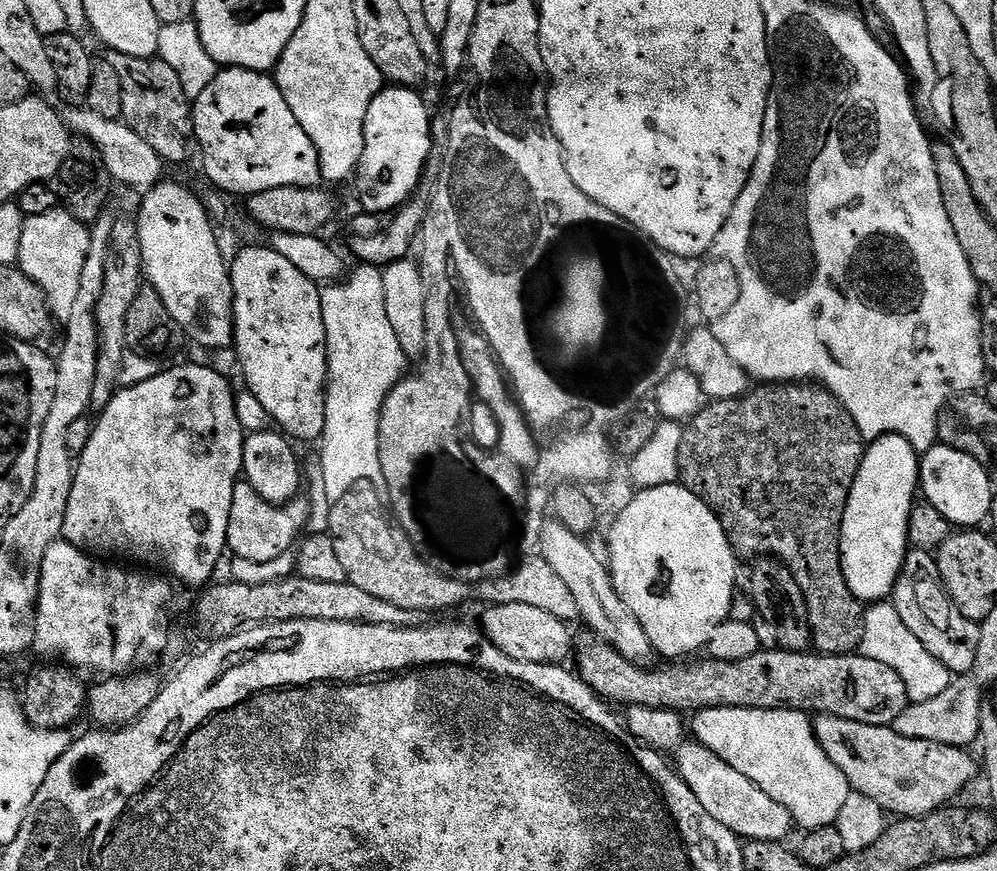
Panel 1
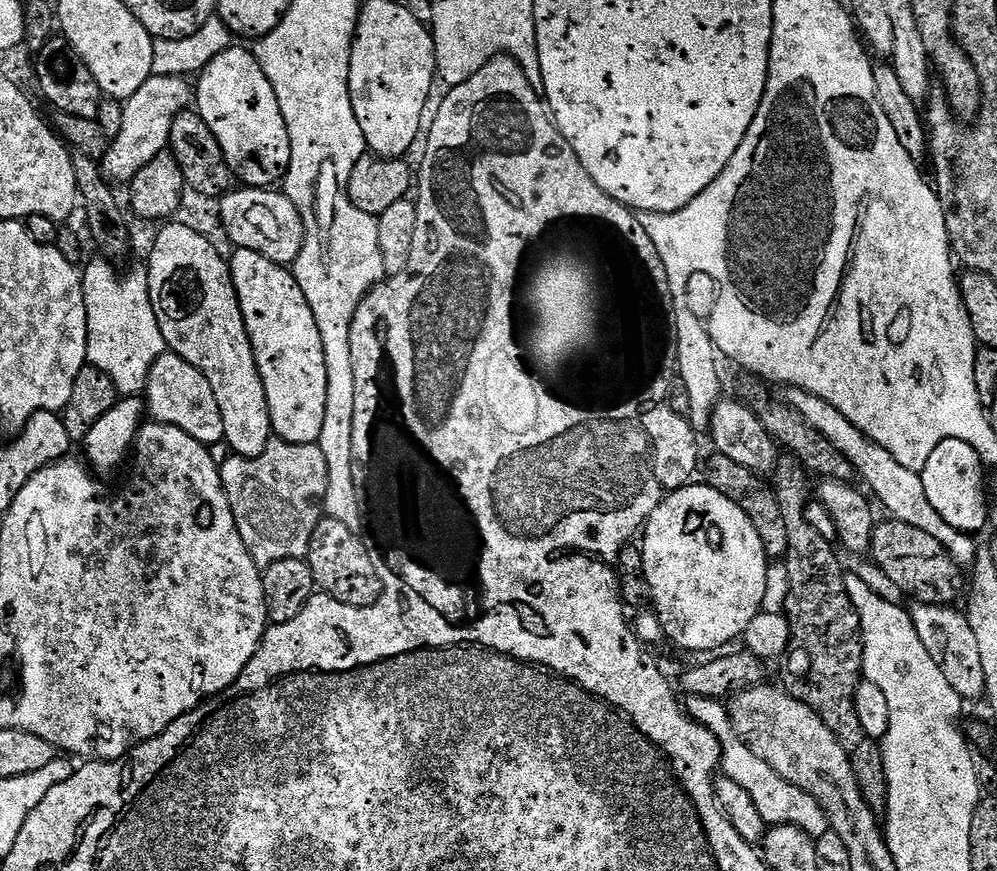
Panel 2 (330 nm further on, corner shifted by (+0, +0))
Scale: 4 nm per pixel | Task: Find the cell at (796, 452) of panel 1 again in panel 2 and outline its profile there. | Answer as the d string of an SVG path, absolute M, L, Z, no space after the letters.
M795 458L781 459L774 471L774 491L778 498L778 506L782 510L782 518L786 518L786 534L788 535L788 555L786 563L789 570L789 596L786 615L790 622L792 637L788 643L786 661L788 660L788 673L782 681L783 687L798 702L806 702L830 730L834 730L834 738L842 742L842 750L850 758L850 766L854 766L854 774L860 783L862 798L878 814L887 813L888 810L888 775L884 765L884 753L881 745L871 740L862 730L862 722L858 722L858 710L856 709L856 691L862 683L864 670L864 637L860 635L860 615L854 606L854 602L848 593L849 581L844 581L846 568L836 557L833 541L822 538L814 526L806 518L804 509L810 503L808 497L809 473Z

